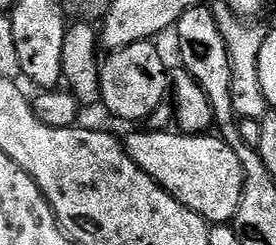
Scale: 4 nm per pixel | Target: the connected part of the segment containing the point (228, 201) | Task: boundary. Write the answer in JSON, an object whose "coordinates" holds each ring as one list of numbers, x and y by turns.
{"coordinates":[[143,128,140,134,131,134,125,138,127,154,154,182,161,184,169,196,173,196,185,208,200,214,208,224,227,224,234,219,237,208,241,204,243,191,243,173,241,160,237,160,237,152,229,148,229,144,218,136,205,134,185,134,182,132,168,132,156,130,154,132]]}

